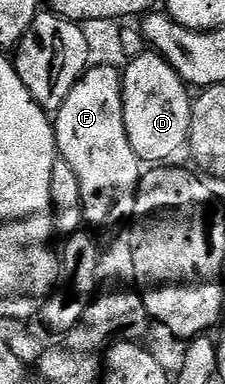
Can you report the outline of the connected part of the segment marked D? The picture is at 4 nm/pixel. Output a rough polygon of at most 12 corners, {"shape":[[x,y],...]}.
{"shape":[[161,54],[123,67],[130,148],[160,164],[185,149],[189,87]]}

